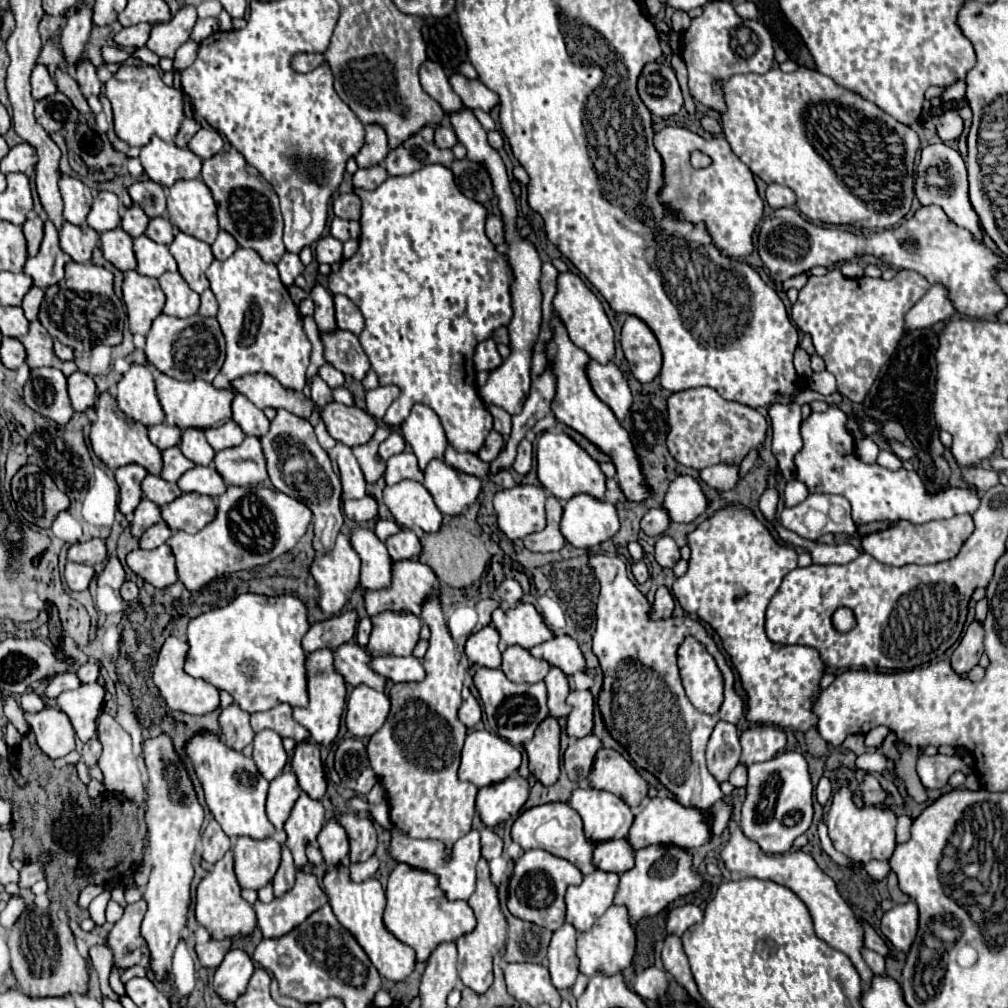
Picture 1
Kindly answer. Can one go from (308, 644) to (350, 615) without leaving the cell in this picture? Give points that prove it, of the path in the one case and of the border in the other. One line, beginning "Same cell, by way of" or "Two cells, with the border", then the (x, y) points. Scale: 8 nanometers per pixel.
Same cell, by way of (320, 644)

